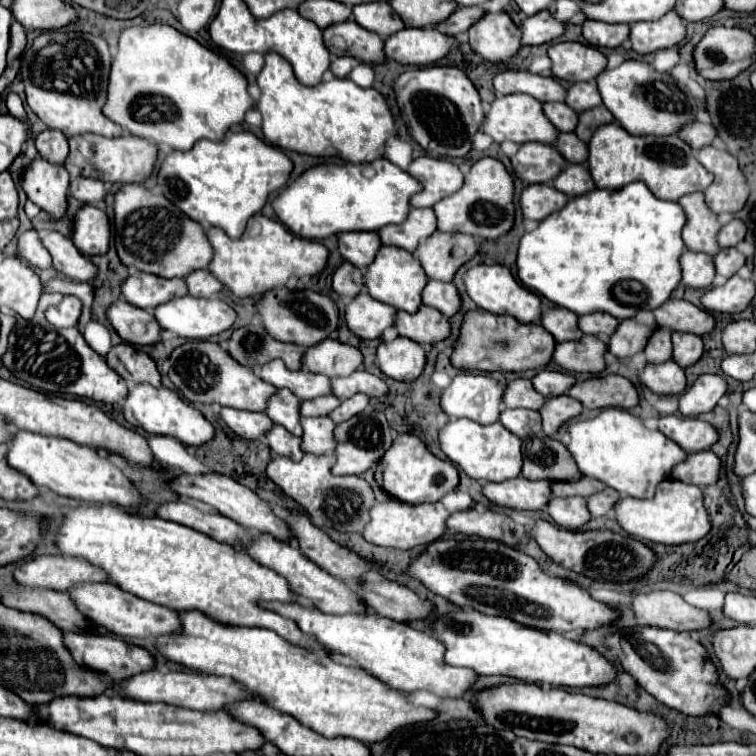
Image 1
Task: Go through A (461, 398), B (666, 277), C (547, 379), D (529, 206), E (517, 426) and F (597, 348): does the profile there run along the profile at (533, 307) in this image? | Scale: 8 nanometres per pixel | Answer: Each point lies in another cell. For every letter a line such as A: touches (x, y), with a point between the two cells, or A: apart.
A: apart
B: touches (527, 287)
C: apart
D: apart
E: apart
F: apart

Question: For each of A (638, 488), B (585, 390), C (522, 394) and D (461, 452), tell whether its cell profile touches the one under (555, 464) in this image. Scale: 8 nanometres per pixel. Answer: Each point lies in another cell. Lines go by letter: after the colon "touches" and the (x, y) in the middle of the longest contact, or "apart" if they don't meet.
A: touches (575, 460)
B: apart
C: apart
D: touches (522, 456)

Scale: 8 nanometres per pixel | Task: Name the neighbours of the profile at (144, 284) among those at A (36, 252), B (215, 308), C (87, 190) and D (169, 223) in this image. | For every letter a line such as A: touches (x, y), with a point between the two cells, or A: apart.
A: apart
B: touches (169, 301)
C: apart
D: touches (157, 275)

